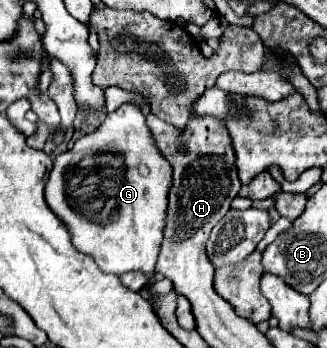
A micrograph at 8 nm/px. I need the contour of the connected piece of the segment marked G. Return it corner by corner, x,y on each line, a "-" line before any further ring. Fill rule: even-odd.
125,103
117,111
107,113
107,119
93,133
77,139
73,149
55,157
45,183
45,199
51,211
69,227
73,245
81,253
91,255
103,273
143,271
151,275
147,287
139,293
155,309
157,295
149,293
149,287
155,283
153,275
163,241
169,189
171,163
157,149
139,107
-
103,151
111,155
99,155
-
107,157
113,159
111,167
-
97,203
101,205
99,209
95,209

